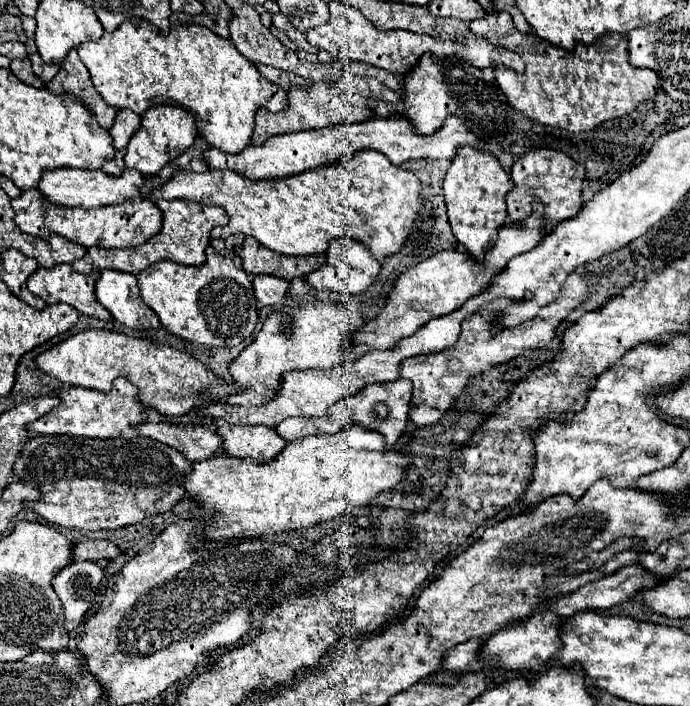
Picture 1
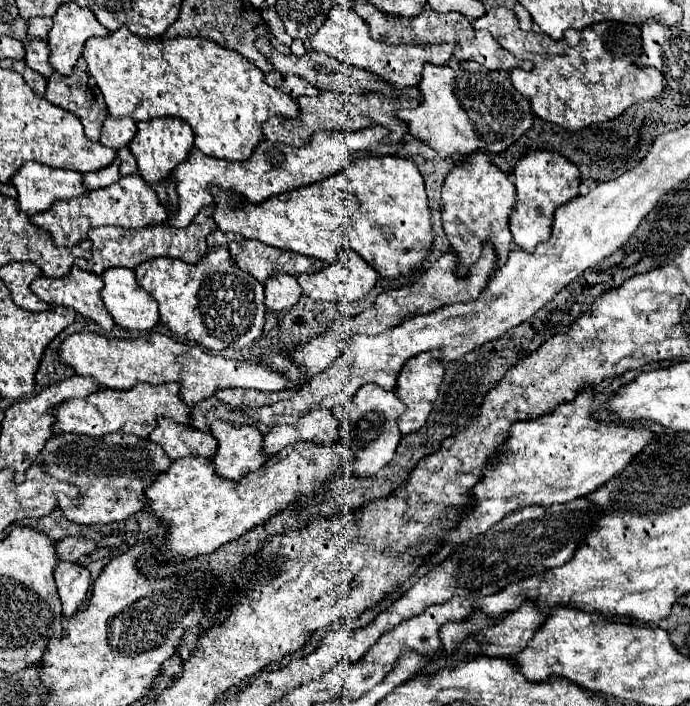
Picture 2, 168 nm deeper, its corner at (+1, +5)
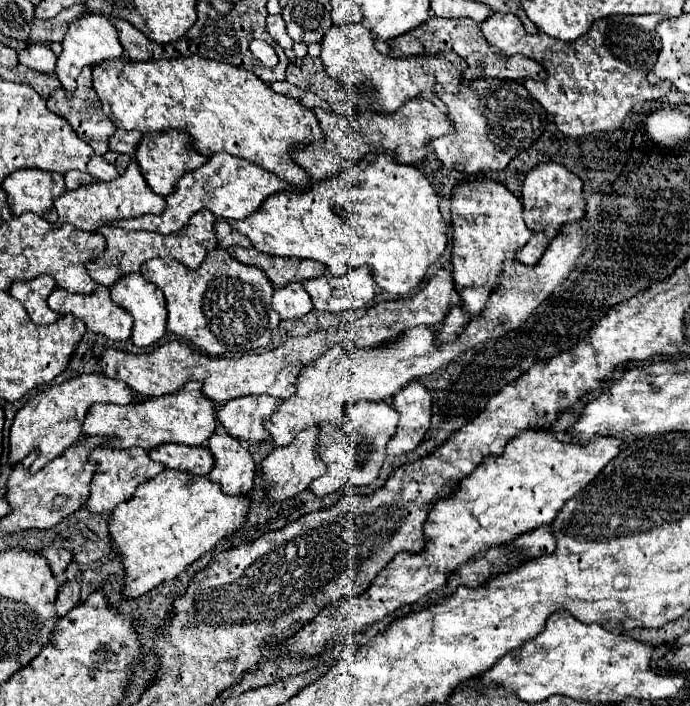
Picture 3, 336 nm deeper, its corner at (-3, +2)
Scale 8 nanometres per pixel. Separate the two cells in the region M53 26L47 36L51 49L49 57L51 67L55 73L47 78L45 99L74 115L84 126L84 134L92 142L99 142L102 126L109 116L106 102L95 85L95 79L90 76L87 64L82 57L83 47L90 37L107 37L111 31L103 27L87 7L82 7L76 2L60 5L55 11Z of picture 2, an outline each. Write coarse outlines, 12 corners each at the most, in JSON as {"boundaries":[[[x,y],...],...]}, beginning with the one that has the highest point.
{"boundaries":[[[60,5],[47,36],[51,67],[72,75],[90,37],[107,37],[87,7]],[[83,57],[52,73],[43,96],[72,113],[99,142],[109,113]]]}

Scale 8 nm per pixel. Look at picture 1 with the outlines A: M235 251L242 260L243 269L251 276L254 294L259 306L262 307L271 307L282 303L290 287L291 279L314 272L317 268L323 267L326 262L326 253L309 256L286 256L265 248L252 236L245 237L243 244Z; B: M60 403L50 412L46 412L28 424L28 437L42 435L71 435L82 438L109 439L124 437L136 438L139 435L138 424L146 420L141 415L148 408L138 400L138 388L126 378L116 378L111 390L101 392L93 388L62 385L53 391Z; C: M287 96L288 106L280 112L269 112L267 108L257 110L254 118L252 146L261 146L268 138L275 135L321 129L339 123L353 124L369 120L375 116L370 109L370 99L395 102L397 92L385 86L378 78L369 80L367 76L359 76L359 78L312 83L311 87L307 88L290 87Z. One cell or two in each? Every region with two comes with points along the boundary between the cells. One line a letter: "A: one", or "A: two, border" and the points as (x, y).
A: two, border (251, 276), (254, 274), (270, 274), (283, 277), (289, 281)
B: one
C: one

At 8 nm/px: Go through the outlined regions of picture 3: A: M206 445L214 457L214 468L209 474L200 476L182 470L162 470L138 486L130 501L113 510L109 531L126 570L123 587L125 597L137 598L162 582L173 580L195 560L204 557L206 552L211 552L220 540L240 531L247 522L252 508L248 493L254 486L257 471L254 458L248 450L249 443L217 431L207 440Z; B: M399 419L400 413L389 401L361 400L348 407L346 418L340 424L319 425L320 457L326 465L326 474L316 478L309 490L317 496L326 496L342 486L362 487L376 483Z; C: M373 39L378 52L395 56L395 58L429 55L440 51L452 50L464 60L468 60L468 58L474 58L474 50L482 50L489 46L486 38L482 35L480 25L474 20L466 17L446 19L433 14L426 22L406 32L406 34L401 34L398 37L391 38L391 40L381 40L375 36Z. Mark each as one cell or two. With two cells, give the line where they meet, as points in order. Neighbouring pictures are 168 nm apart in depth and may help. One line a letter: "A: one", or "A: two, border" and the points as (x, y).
A: two, border (207, 474), (211, 481), (215, 481), (227, 493), (247, 494)
B: one
C: one

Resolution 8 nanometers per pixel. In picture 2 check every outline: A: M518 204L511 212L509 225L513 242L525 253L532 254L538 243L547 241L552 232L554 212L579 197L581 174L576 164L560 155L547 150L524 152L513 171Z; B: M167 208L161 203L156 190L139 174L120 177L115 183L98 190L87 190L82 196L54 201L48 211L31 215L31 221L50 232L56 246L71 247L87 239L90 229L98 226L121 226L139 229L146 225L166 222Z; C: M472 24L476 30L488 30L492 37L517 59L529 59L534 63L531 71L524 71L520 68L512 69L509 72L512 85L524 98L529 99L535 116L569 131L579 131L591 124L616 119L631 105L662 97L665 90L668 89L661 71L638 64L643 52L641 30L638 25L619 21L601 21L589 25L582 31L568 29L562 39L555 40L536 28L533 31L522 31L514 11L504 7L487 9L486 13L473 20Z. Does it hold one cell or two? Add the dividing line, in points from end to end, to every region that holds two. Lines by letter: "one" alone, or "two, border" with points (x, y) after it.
A: one
B: one
C: one

